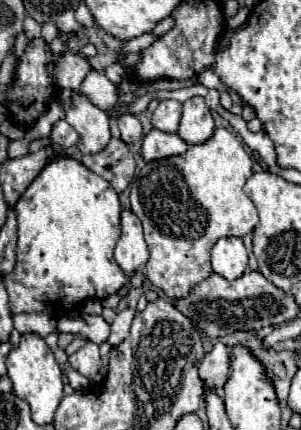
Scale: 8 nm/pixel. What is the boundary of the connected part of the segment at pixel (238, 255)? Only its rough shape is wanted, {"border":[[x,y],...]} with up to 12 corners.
{"border":[[240,237],[212,247],[212,269],[232,281],[242,277],[248,253]]}

